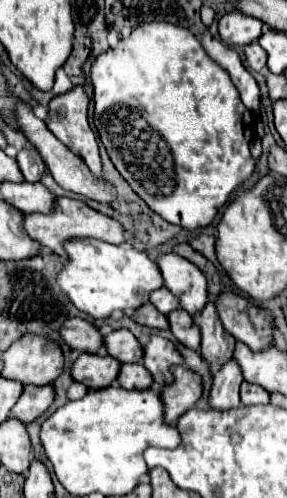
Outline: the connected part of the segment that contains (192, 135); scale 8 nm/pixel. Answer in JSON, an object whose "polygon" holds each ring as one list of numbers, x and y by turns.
{"polygon":[[145,23,119,41,115,49,97,57,91,67,95,87,95,127,113,165,131,189,167,223,203,229,229,195,245,185,255,169,249,153,255,121,245,109,227,73,209,59,197,37,171,23]]}

